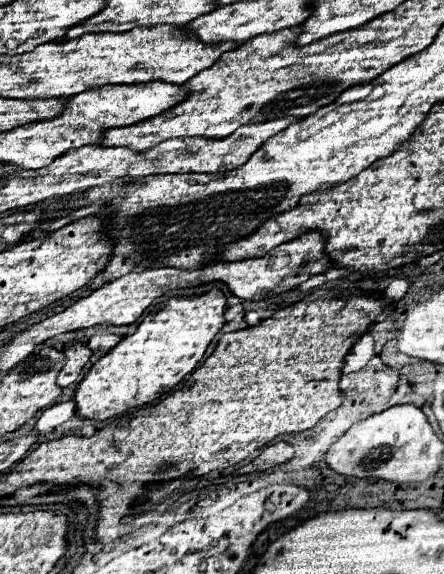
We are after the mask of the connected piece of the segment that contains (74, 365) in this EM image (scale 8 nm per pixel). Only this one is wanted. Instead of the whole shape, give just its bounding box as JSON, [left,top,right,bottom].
[57,343,91,387]

